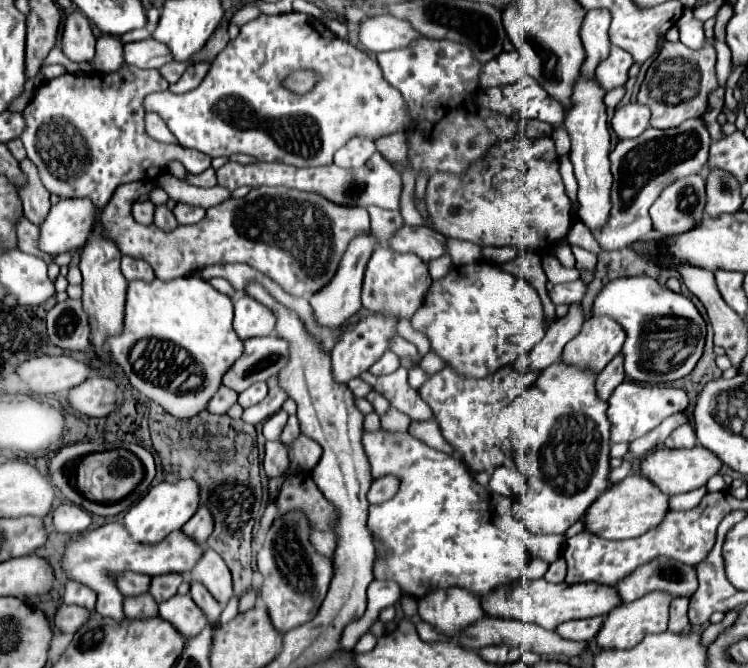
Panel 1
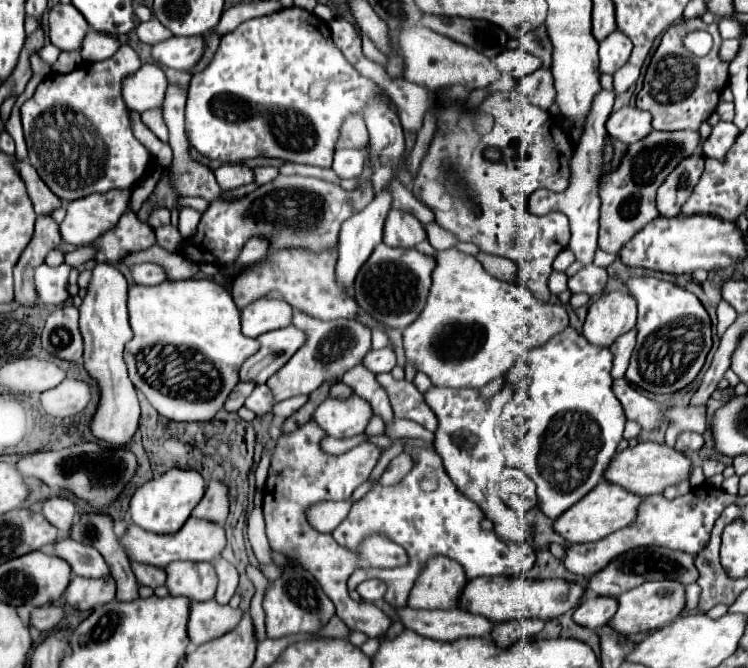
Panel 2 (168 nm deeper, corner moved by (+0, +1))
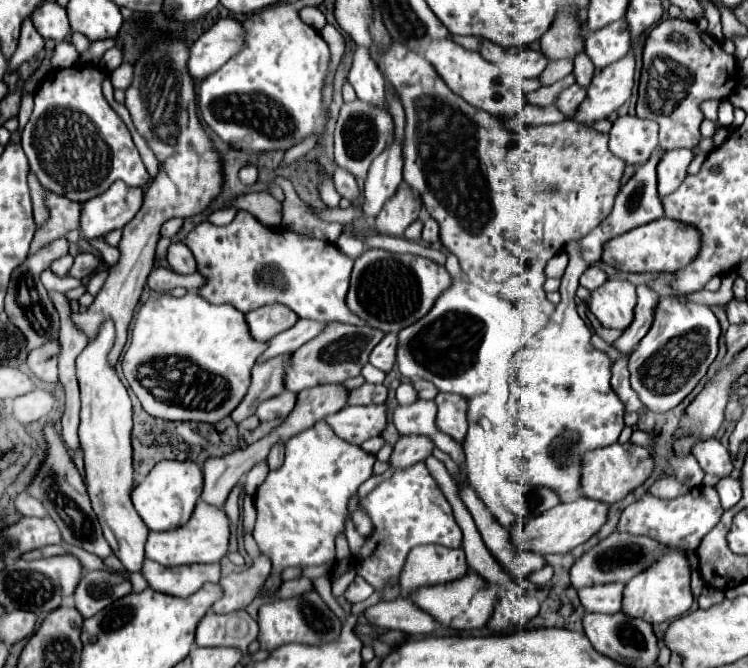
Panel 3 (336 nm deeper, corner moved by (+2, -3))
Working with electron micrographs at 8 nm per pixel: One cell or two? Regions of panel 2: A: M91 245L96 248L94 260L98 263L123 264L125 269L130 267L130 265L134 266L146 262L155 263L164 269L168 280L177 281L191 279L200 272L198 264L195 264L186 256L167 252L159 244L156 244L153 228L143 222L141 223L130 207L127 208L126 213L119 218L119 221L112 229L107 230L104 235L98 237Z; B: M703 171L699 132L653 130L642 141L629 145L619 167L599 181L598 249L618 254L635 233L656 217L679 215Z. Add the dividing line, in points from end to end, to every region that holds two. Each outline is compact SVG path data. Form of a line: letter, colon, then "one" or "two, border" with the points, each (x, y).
A: two, border (155, 244), (152, 243), (146, 249), (128, 252), (121, 258), (120, 263)
B: two, border (701, 154), (690, 154), (683, 158), (659, 185), (655, 193), (655, 203), (660, 215)

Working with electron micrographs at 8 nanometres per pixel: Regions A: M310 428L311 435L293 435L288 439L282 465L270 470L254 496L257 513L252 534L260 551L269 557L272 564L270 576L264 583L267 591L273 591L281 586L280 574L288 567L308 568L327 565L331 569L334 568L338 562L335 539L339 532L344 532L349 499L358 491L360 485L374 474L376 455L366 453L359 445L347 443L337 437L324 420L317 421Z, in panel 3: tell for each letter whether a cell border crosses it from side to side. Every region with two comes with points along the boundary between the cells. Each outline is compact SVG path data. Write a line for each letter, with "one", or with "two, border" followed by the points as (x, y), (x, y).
A: one

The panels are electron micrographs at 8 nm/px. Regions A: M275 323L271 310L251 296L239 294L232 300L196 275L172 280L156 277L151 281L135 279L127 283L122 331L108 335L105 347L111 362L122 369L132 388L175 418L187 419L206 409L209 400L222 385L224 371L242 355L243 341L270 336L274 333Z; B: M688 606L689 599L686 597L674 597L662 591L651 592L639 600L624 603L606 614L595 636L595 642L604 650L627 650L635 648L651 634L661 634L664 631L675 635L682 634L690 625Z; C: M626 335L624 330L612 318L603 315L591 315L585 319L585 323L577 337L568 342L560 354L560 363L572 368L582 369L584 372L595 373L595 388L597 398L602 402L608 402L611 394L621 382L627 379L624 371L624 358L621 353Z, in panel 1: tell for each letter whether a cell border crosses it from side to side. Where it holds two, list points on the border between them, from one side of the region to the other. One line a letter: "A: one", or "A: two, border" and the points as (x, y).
A: two, border (233, 300), (231, 302), (233, 305), (231, 325), (234, 333), (242, 341)
B: two, border (674, 597), (668, 608), (666, 630)
C: two, border (620, 353), (608, 363), (597, 375)

